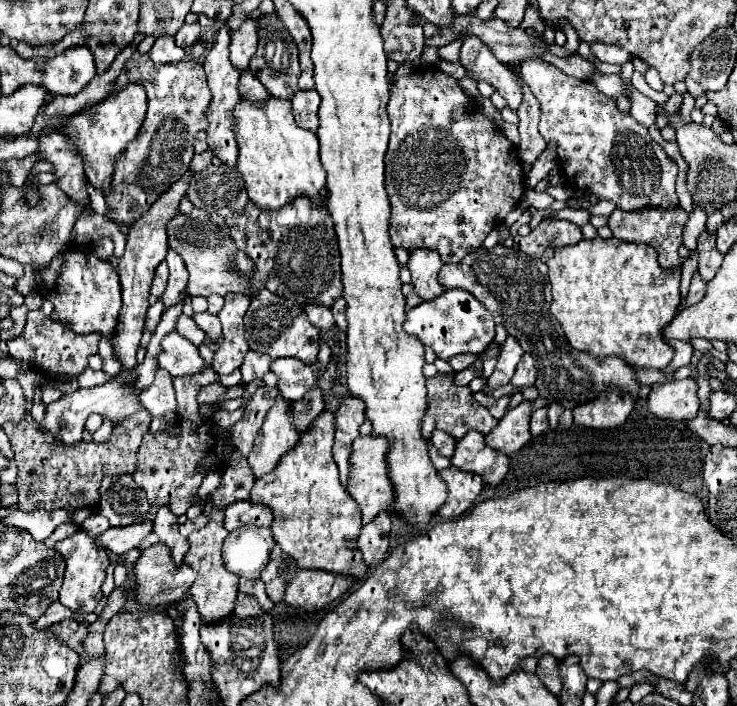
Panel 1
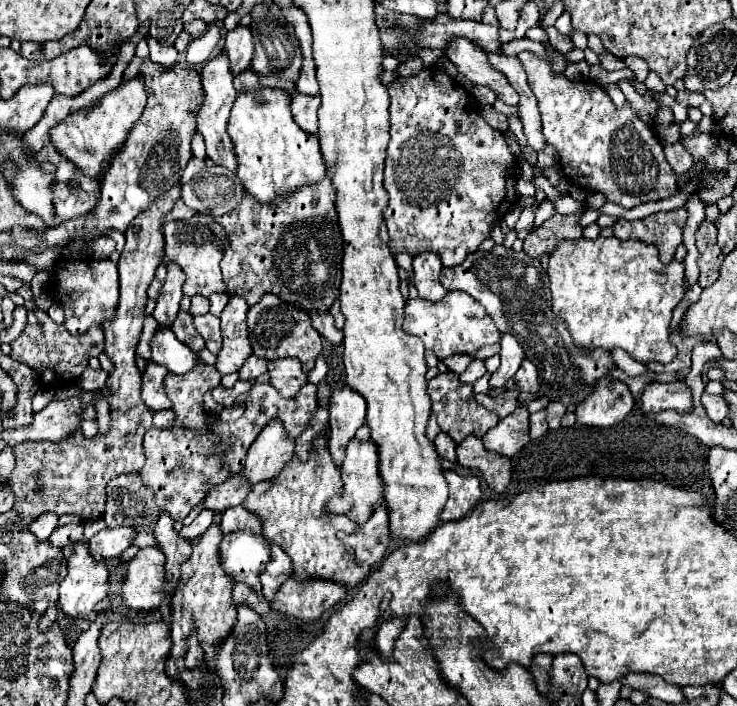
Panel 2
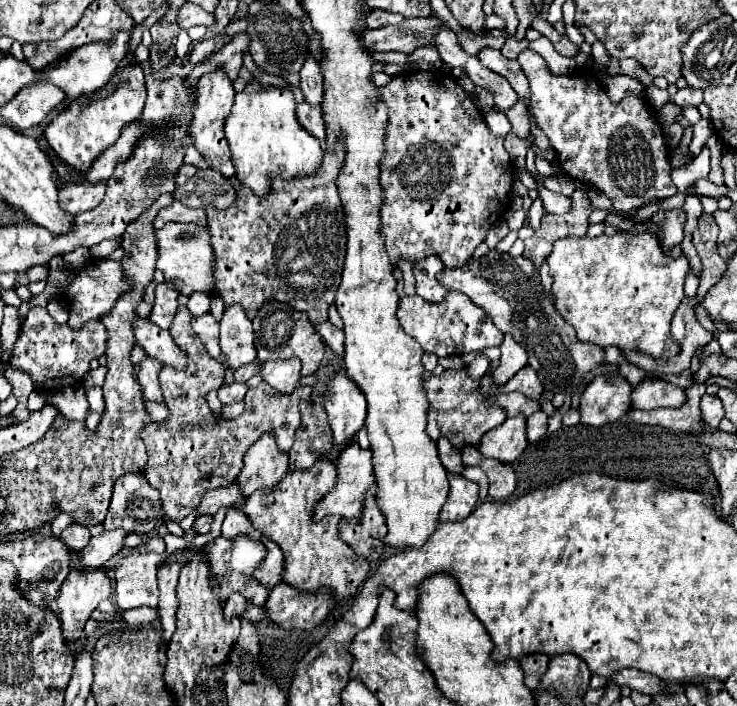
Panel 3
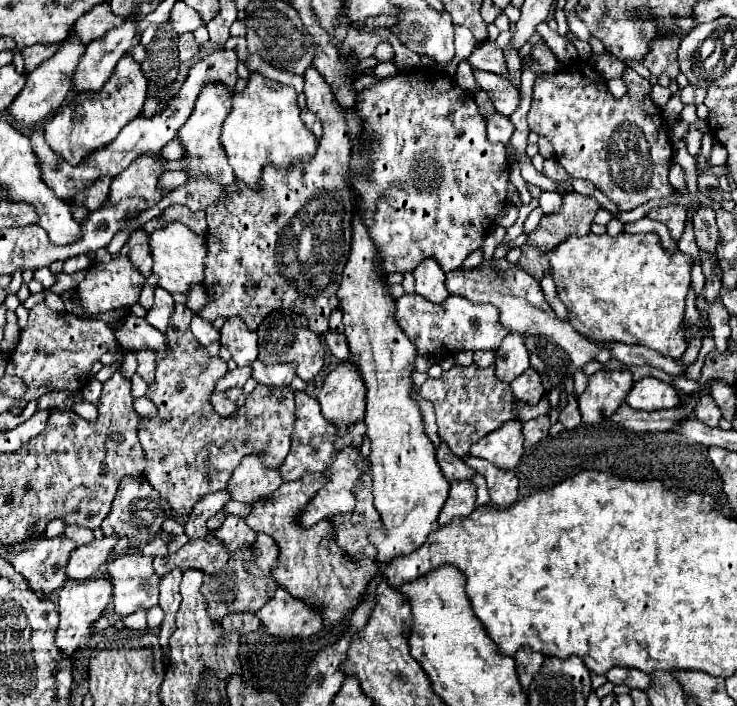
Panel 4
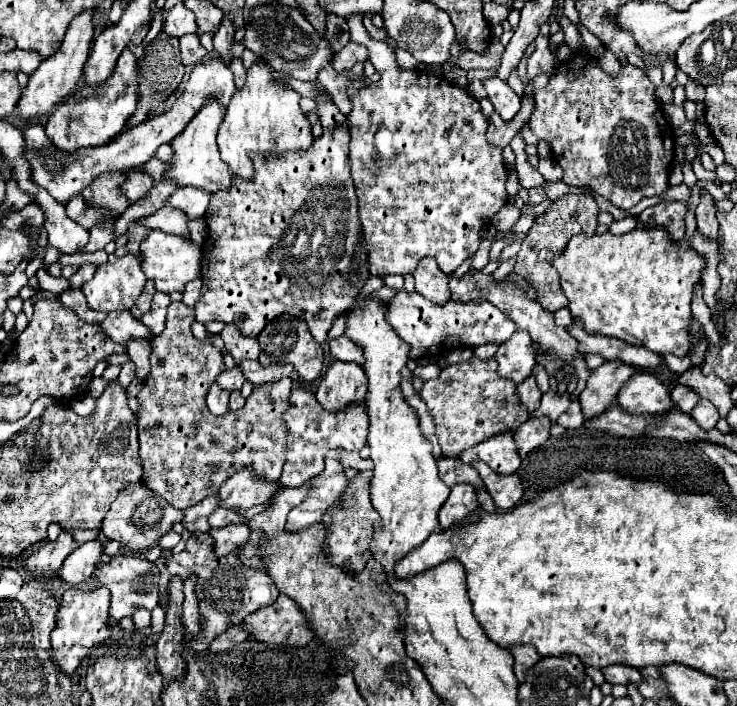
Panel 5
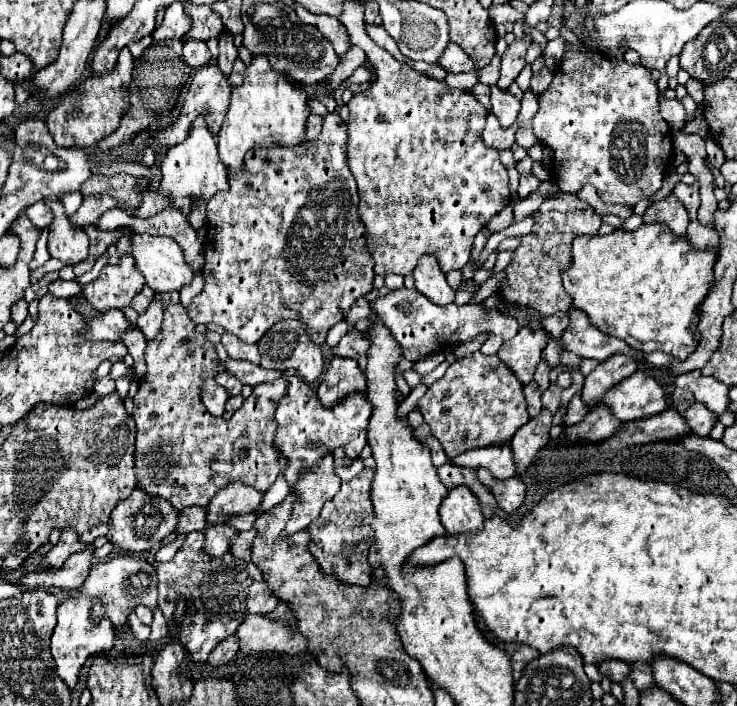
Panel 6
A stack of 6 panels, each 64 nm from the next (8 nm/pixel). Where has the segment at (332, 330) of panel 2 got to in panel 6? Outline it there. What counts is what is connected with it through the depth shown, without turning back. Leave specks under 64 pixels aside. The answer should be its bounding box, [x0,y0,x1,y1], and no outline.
[332,330,368,368]

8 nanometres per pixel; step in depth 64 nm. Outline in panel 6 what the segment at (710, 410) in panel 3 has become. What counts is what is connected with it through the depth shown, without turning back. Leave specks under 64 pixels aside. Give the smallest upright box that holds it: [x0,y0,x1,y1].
[684,402,716,436]

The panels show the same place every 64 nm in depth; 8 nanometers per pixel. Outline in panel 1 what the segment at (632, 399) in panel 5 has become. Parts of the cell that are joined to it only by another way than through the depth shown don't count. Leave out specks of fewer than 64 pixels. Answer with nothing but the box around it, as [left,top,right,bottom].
[648,376,700,420]

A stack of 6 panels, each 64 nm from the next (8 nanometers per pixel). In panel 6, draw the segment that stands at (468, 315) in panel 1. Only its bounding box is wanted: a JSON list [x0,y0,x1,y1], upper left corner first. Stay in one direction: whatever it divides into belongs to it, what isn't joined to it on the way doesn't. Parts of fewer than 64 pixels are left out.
[372,290,520,362]

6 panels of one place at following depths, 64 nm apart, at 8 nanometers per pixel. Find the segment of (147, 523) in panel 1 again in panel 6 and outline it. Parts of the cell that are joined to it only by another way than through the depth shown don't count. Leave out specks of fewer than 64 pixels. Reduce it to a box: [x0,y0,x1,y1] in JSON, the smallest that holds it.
[18,546,94,590]

